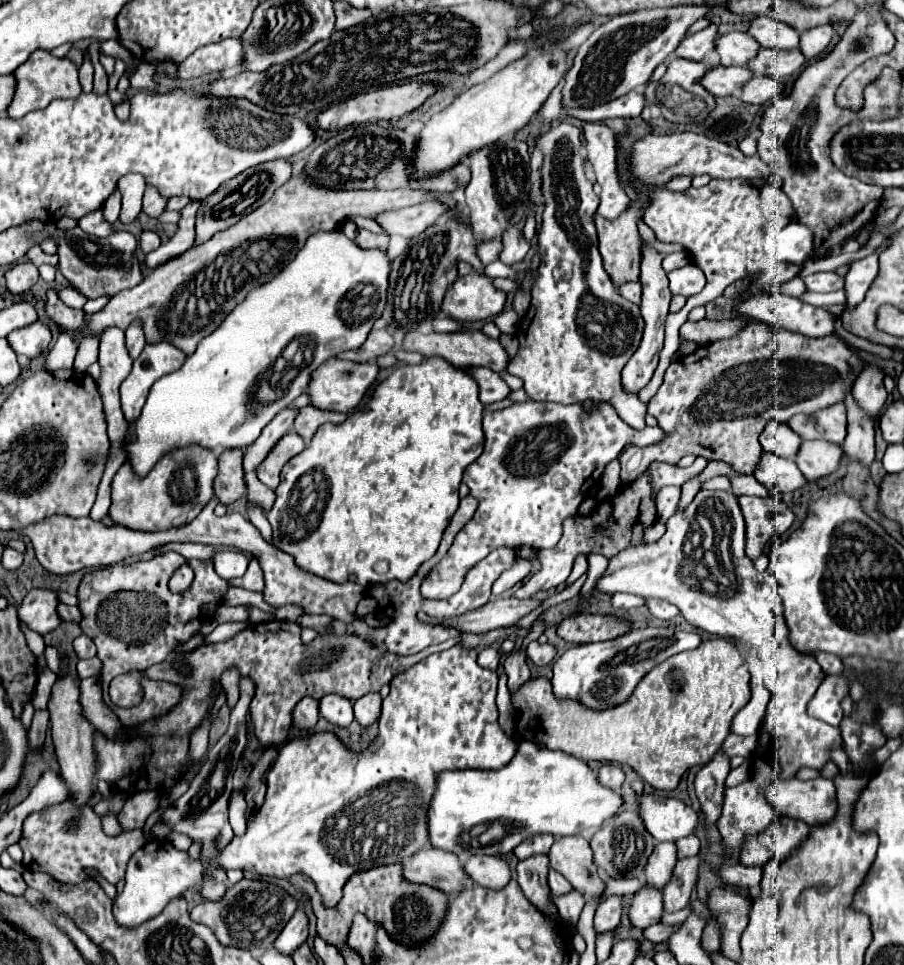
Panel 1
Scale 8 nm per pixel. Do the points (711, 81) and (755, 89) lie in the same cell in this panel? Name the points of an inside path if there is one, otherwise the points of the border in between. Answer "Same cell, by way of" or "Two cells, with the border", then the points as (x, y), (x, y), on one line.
Two cells, with the border (740, 96), (740, 92), (742, 92), (744, 84), (754, 77)

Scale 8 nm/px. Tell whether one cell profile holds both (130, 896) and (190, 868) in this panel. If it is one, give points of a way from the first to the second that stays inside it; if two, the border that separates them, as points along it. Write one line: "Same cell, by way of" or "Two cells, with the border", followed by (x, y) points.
Same cell, by way of (154, 866)

